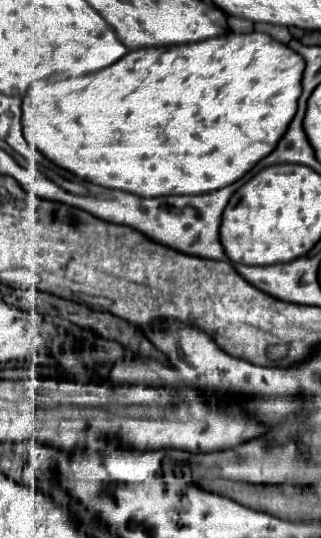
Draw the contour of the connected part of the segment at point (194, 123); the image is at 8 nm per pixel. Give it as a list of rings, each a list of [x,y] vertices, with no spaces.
[[[230,32],[226,36],[217,36],[210,38],[210,40],[202,40],[202,42],[194,42],[194,44],[180,44],[180,46],[166,46],[166,48],[140,48],[140,50],[132,50],[128,52],[122,60],[114,62],[110,68],[104,68],[104,70],[98,70],[94,74],[86,74],[86,76],[74,76],[74,78],[62,78],[61,80],[43,80],[43,83],[38,83],[38,80],[33,80],[32,85],[29,86],[28,92],[24,94],[22,98],[22,110],[24,110],[24,116],[22,116],[22,124],[24,124],[24,138],[28,140],[30,146],[34,146],[40,154],[44,154],[48,160],[52,160],[56,166],[76,174],[78,178],[86,180],[86,182],[92,182],[92,184],[98,184],[98,186],[104,186],[104,188],[116,188],[116,190],[124,190],[124,192],[130,192],[130,194],[136,194],[138,196],[148,196],[148,198],[154,198],[154,196],[170,196],[170,194],[202,194],[202,192],[212,192],[212,190],[218,190],[222,186],[228,186],[236,180],[240,180],[248,170],[252,170],[262,158],[266,158],[272,150],[274,150],[274,144],[278,144],[278,140],[284,136],[290,120],[294,118],[294,112],[296,112],[296,100],[302,92],[302,86],[300,86],[300,80],[302,80],[302,72],[304,72],[304,60],[302,56],[298,56],[294,50],[290,50],[288,46],[276,42],[274,38],[270,38],[268,34],[264,32],[250,32],[250,34],[236,34],[236,32]]]

